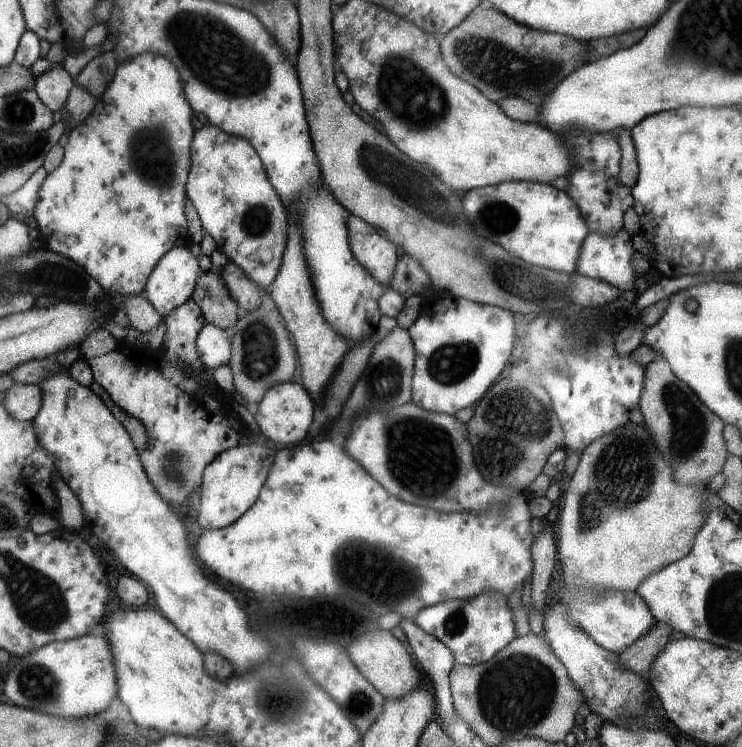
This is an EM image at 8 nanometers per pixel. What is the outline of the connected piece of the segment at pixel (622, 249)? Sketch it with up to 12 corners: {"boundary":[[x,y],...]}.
{"boundary":[[590,230],[576,272],[636,288],[632,236]]}

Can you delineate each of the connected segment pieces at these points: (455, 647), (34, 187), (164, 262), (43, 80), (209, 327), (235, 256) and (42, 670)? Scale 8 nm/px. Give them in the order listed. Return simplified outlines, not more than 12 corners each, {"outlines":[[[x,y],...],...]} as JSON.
{"outlines":[[[500,592],[441,602],[413,621],[484,664],[516,639]],[[42,165],[22,188],[2,196],[12,216],[32,220],[48,169]],[[166,252],[144,293],[163,319],[193,296],[199,258]],[[63,64],[31,87],[51,111],[63,110],[74,79]],[[205,323],[197,352],[210,371],[230,362],[232,338]],[[200,125],[188,190],[216,248],[262,288],[288,218],[256,150]],[[100,632],[53,642],[4,678],[14,704],[105,712],[118,694]]]}

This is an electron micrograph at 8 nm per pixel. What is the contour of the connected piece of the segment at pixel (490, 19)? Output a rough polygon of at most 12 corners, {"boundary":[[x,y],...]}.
{"boundary":[[489,3],[440,46],[497,103],[542,98],[590,62],[573,36]]}

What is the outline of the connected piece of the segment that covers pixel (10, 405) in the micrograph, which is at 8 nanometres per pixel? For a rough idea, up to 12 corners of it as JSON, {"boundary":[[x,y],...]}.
{"boundary":[[14,383],[5,407],[34,420],[44,402],[40,385]]}

